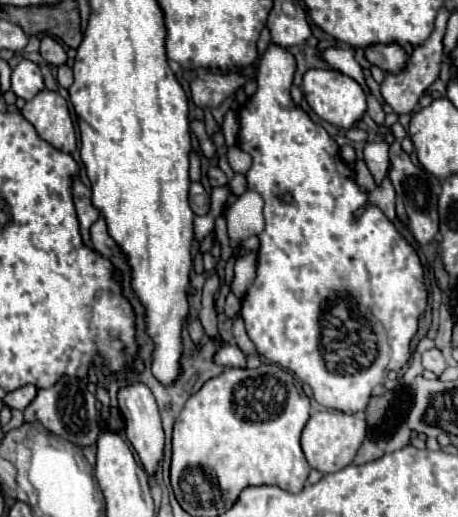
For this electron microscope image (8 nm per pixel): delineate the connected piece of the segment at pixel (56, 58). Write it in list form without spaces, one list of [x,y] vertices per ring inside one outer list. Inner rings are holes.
[[[45,35],[41,39],[41,57],[49,63],[49,65],[63,65],[67,61],[67,53],[65,49],[49,35]]]

